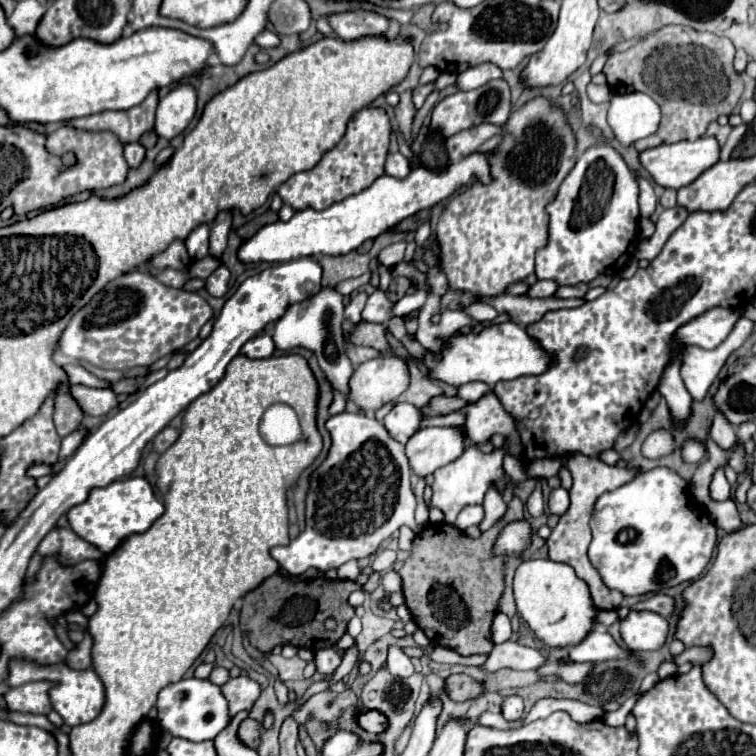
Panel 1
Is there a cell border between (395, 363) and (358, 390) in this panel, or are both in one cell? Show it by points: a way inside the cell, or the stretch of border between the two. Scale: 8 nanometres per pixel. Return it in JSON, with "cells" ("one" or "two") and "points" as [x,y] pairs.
{"cells":"one","points":[[361,390]]}

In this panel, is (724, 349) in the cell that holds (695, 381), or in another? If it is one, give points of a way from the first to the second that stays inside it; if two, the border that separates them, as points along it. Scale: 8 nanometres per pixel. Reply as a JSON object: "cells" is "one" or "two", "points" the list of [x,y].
{"cells":"one","points":[[706,363]]}

